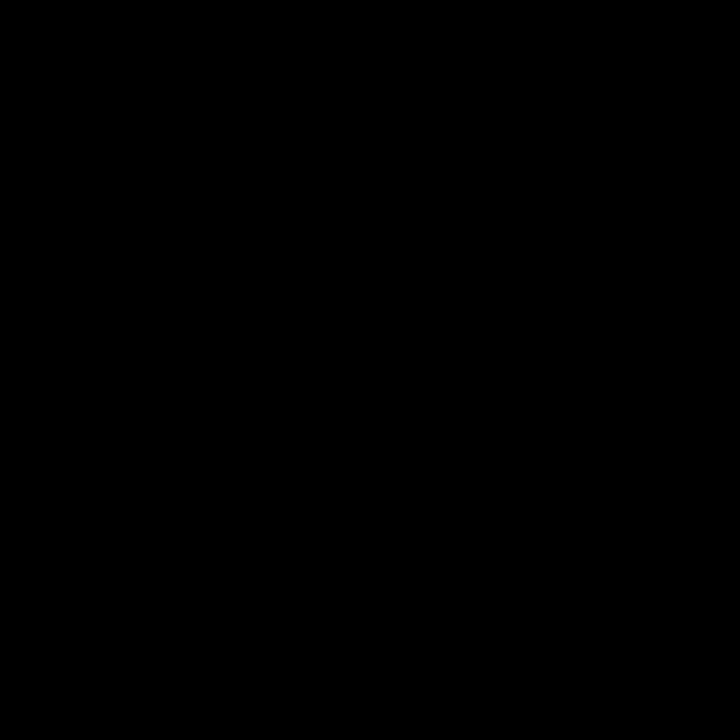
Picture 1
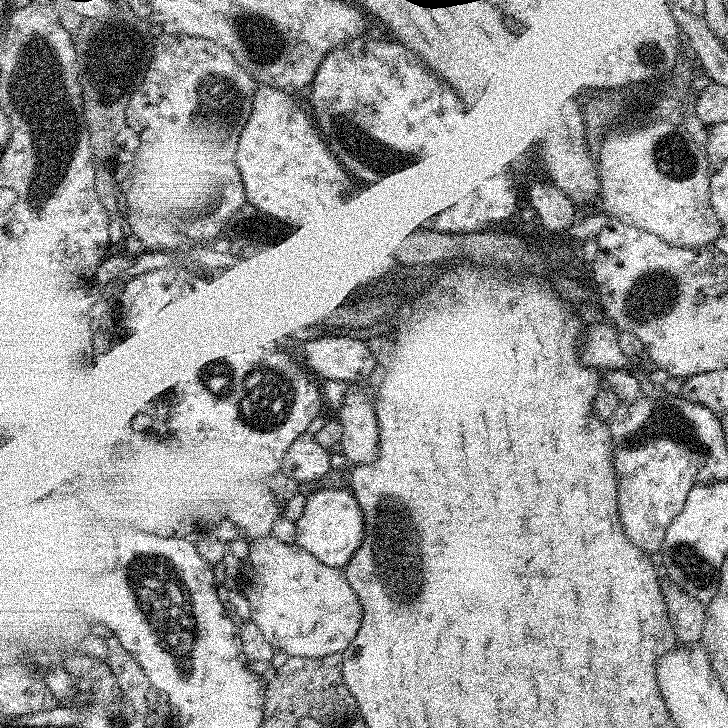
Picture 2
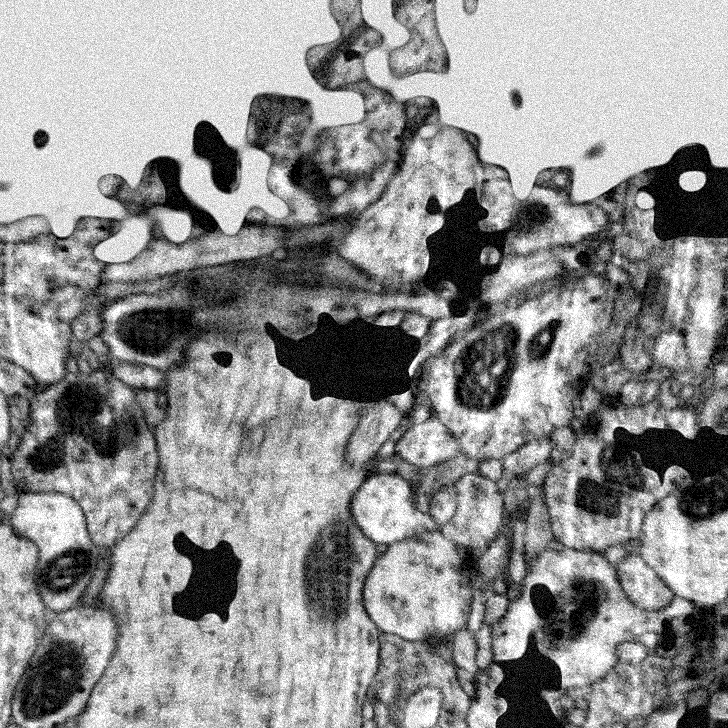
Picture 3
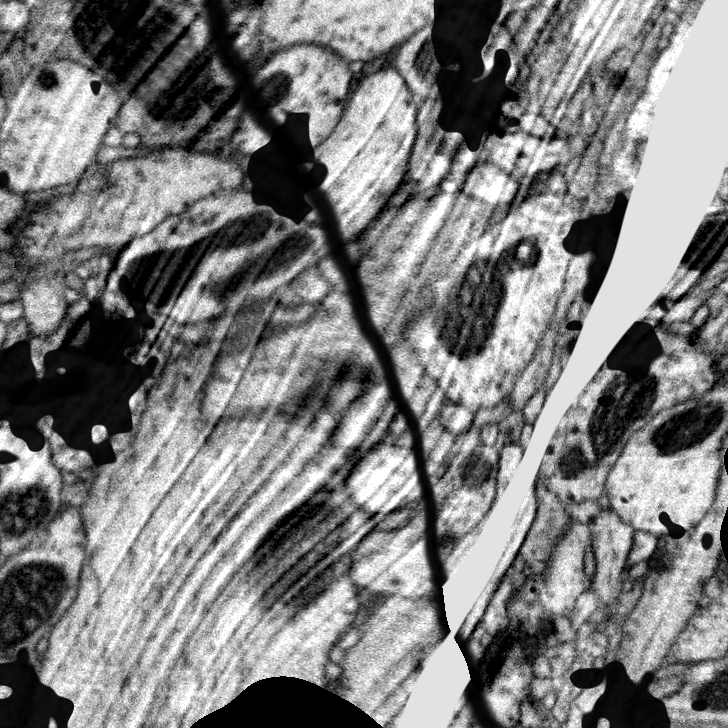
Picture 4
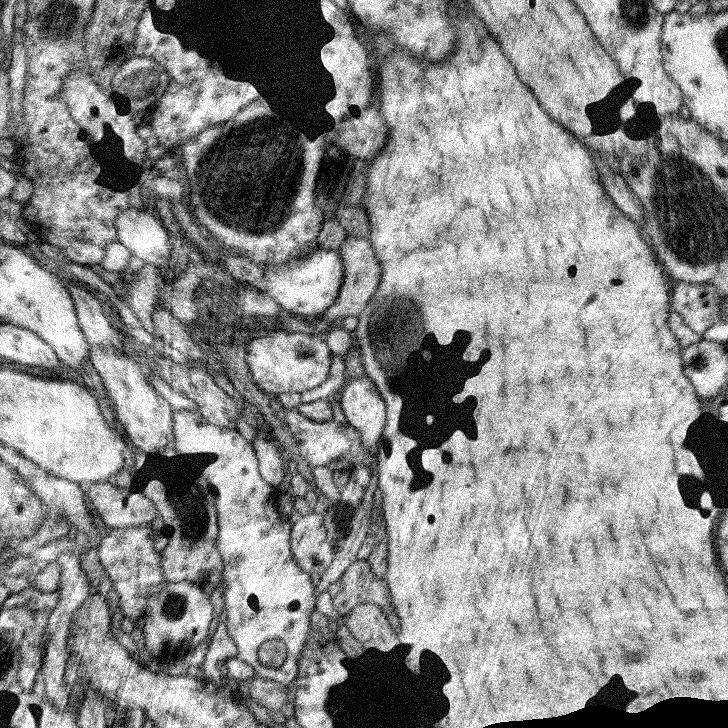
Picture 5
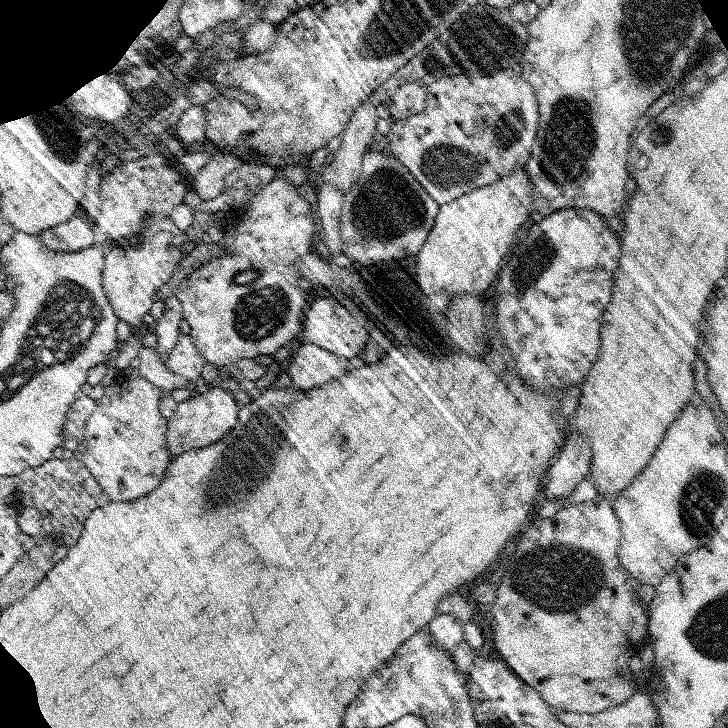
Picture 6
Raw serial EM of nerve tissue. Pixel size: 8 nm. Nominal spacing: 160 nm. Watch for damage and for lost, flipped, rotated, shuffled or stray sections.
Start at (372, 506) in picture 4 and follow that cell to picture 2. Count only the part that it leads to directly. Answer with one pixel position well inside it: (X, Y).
(332, 530)

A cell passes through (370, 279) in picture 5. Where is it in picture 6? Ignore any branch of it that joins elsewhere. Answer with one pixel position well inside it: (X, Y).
(313, 368)

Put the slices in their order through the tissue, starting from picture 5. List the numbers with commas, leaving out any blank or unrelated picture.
5, 6, 2, 3, 4

